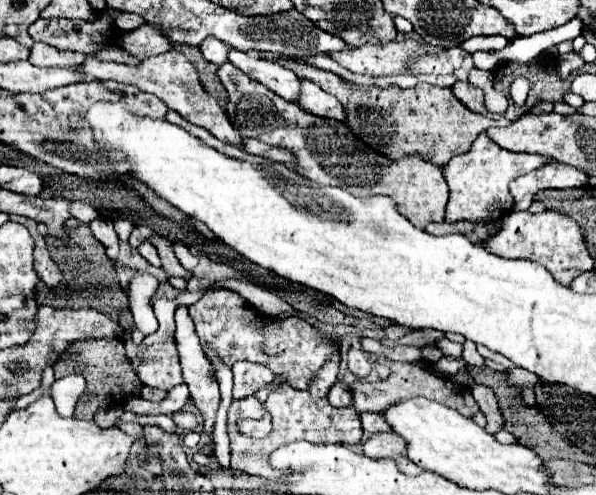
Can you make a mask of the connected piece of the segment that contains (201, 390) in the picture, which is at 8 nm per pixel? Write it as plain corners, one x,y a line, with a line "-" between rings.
178,306
176,308
176,346
178,346
178,352
180,352
180,362
182,362
182,370
184,370
184,380
190,388
190,396
196,404
196,408
202,412
202,418
204,418
204,434
208,434
210,442
206,446
200,448
200,454
206,454
206,456
212,456
214,454
214,438
212,438
212,432
214,432
214,422
216,422
216,412
218,412
218,406
220,406
220,390
218,390
218,382
212,378
210,374
210,362
198,342
198,336
196,336
196,330
194,330
194,324
192,324
192,318
188,316
188,308
186,306

